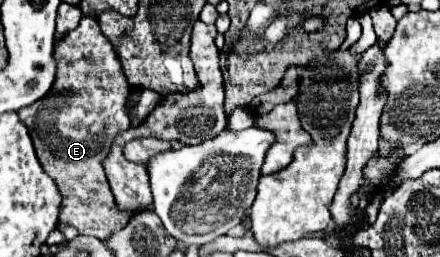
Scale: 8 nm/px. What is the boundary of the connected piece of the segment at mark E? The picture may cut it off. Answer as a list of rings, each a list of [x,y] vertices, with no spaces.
[[[84,16],[76,30],[60,38],[56,46],[56,62],[58,62],[58,76],[54,82],[54,90],[40,102],[24,106],[18,114],[30,130],[42,170],[48,172],[48,176],[60,188],[62,204],[60,204],[59,222],[74,226],[82,235],[95,235],[99,240],[105,241],[113,233],[122,230],[130,220],[128,214],[124,214],[116,206],[102,168],[102,162],[108,156],[114,136],[130,128],[130,118],[124,110],[124,102],[128,100],[130,86],[124,78],[120,60],[112,44],[108,42],[108,38],[104,38],[98,20],[92,16]]]

